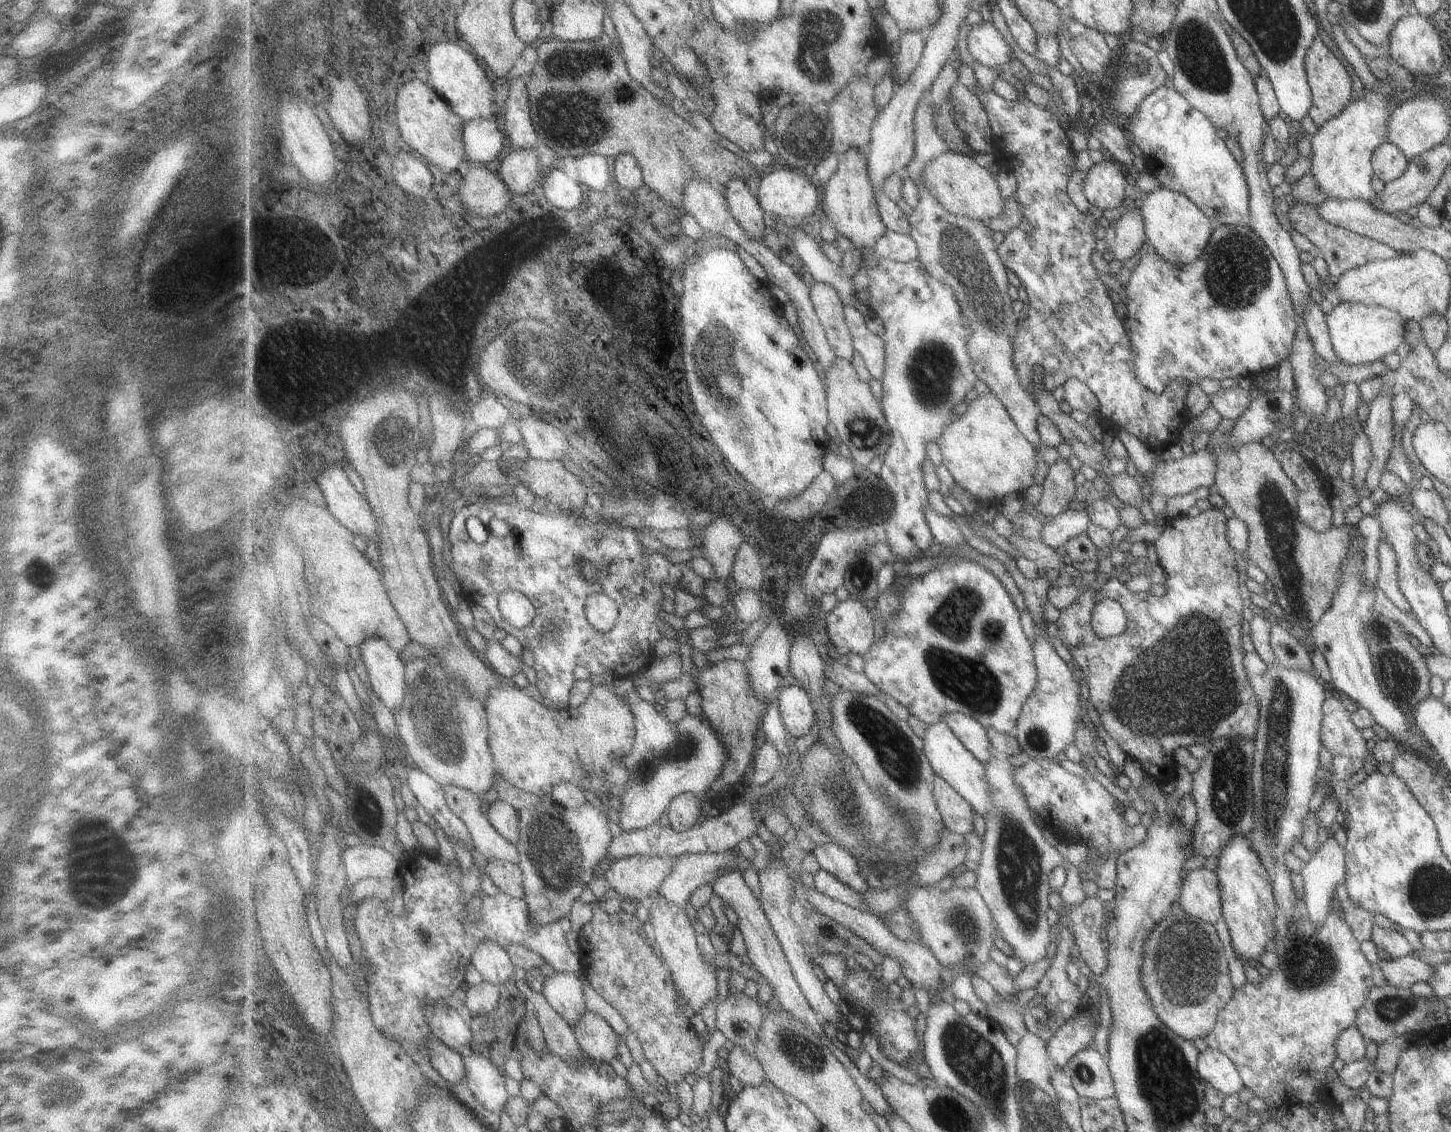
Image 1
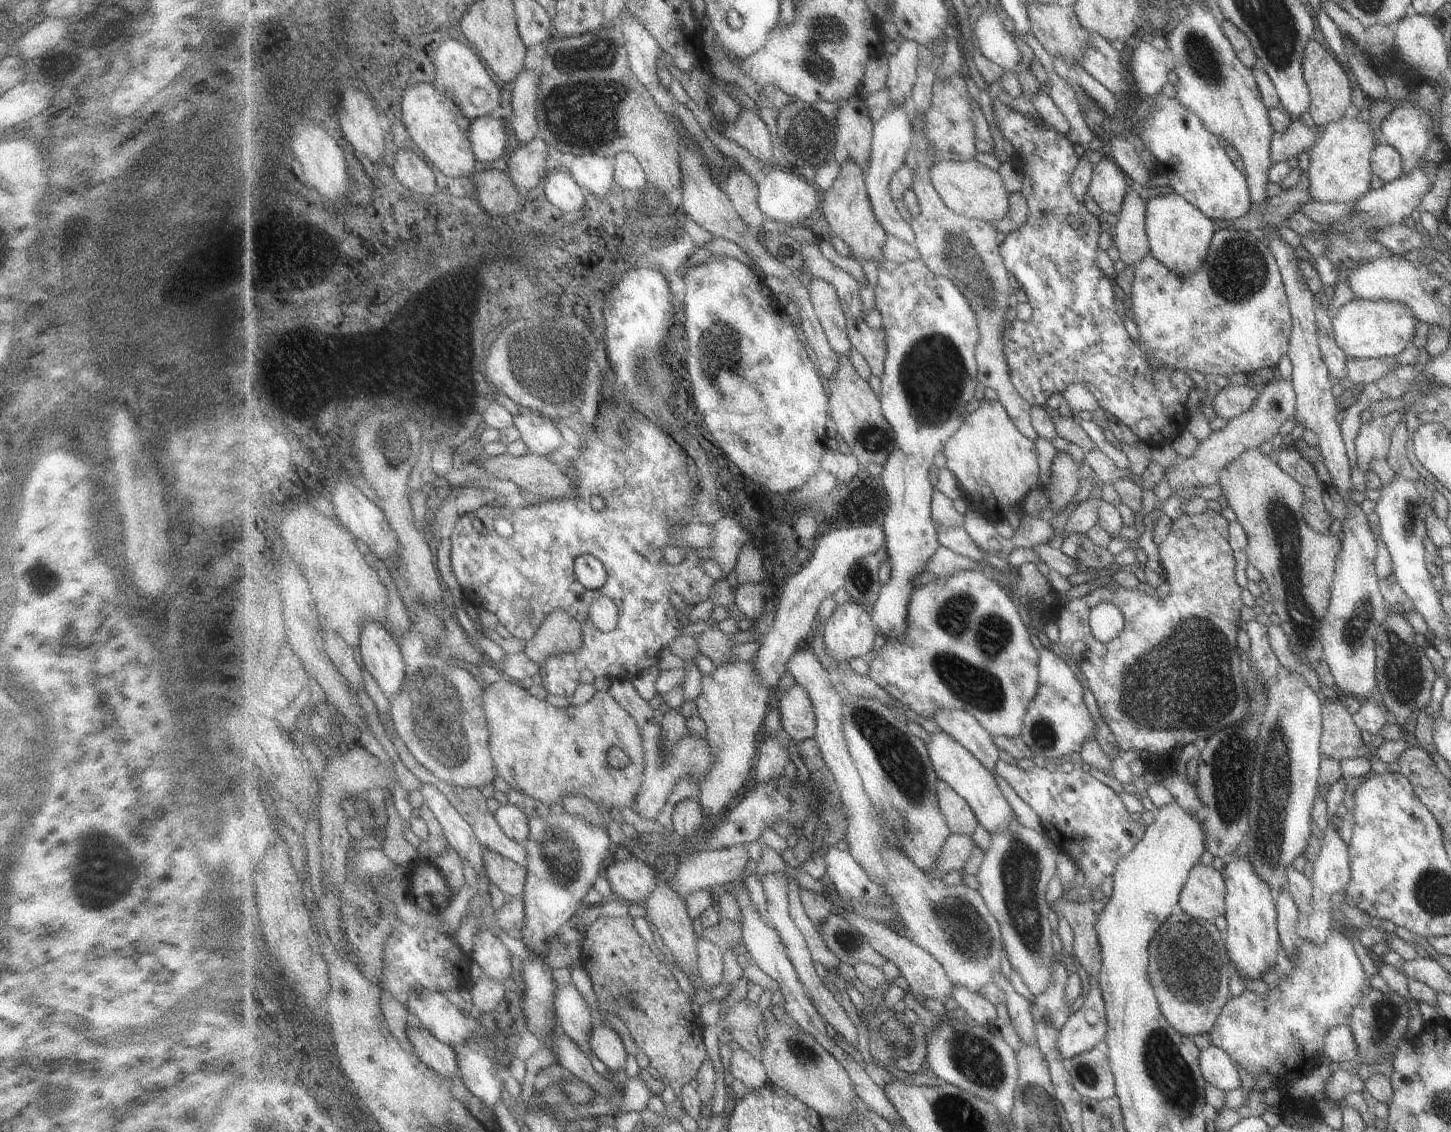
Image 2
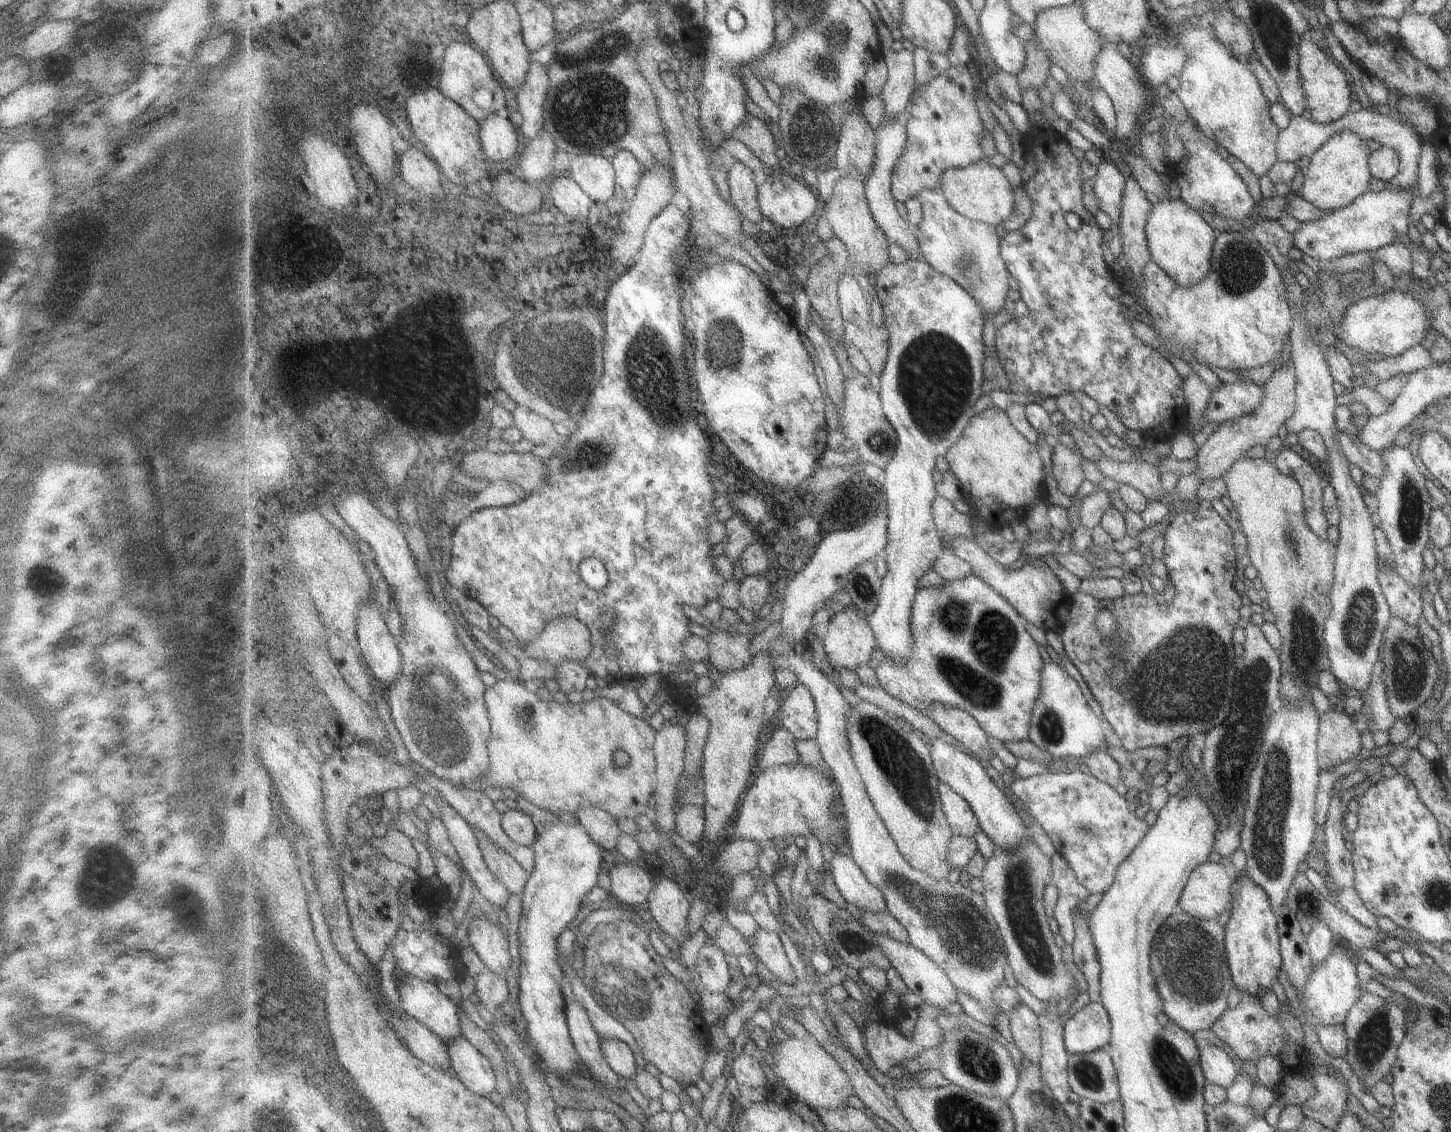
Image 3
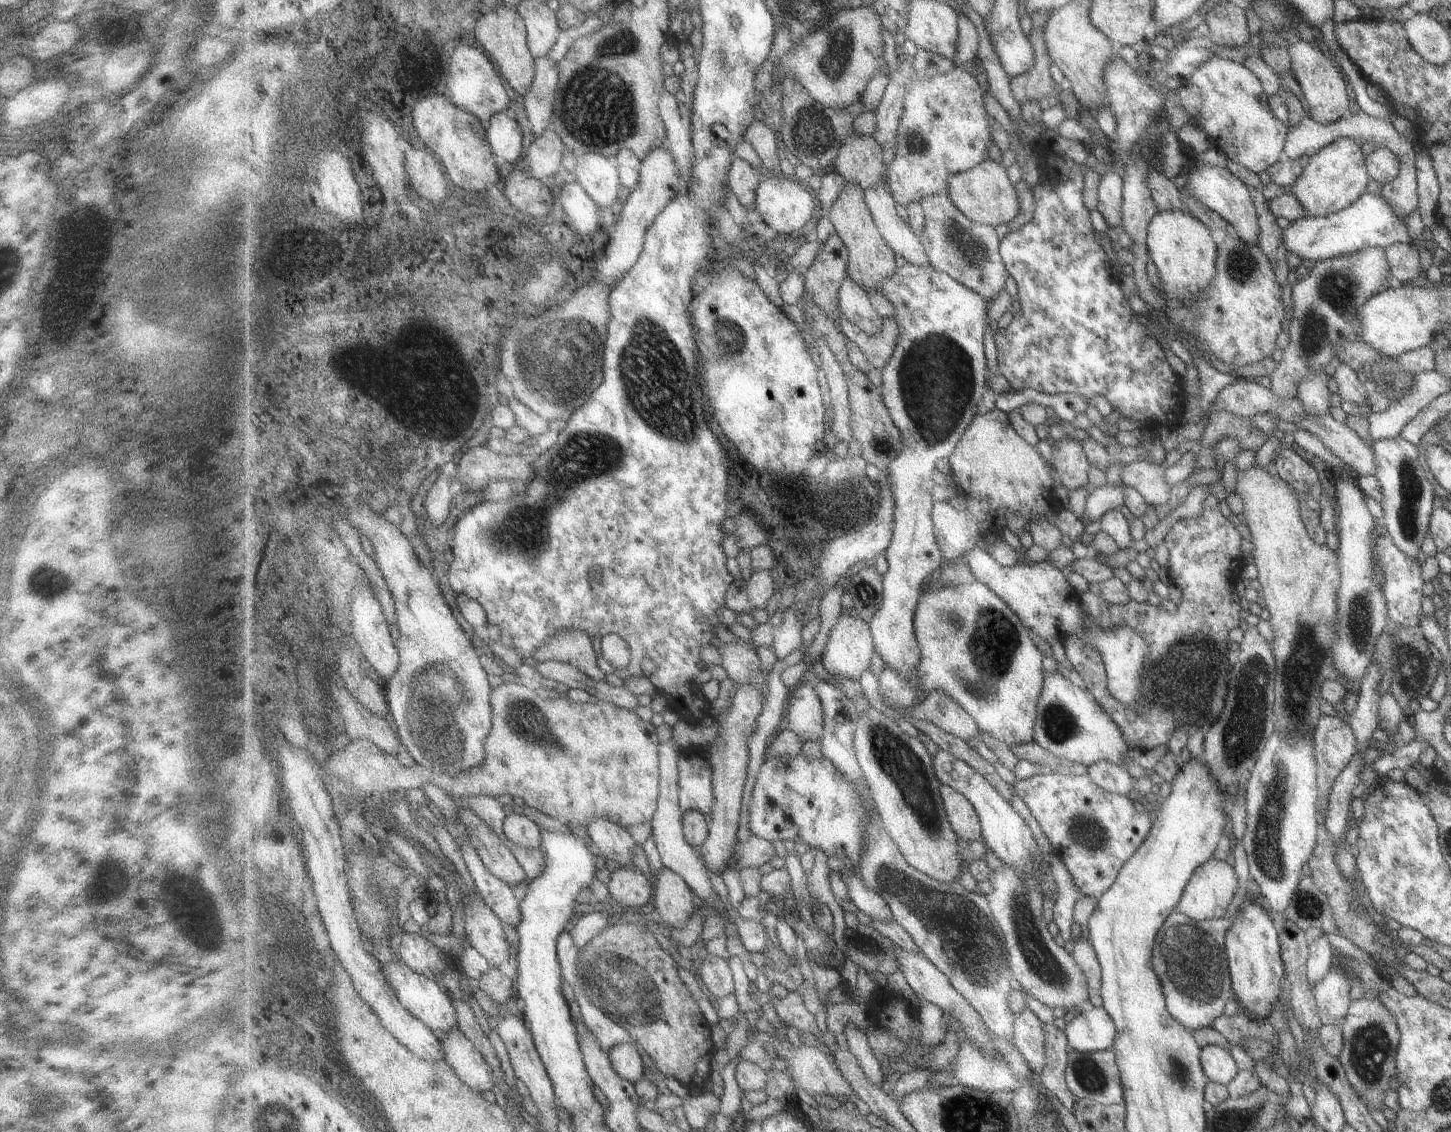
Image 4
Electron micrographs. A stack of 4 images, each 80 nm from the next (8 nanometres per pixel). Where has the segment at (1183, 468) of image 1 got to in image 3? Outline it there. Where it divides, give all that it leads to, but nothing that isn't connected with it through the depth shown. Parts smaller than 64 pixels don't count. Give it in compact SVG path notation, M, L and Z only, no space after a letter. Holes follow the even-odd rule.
M1290 359L1288 361L1286 366L1275 369L1269 380L1261 386L1263 396L1253 412L1220 423L1217 430L1209 434L1203 445L1199 446L1194 456L1196 467L1193 473L1197 477L1203 481L1220 477L1249 448L1257 444L1265 446L1272 436L1276 436L1279 426L1294 411L1294 368Z

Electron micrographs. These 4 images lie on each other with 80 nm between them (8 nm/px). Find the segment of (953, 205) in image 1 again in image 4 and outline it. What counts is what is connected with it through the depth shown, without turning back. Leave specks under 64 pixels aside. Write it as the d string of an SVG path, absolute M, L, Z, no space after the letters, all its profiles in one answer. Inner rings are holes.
M991 158L964 173L953 175L949 181L948 195L966 217L994 227L1008 225L1021 212L1016 184L1009 180L1007 169Z

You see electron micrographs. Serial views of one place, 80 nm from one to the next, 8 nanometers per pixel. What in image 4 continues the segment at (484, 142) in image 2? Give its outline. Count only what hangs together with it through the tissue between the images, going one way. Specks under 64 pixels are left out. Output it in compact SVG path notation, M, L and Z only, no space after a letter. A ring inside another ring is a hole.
M497 113L486 127L486 137L492 146L496 158L505 158L507 162L517 162L523 154L523 132L517 120L507 114Z

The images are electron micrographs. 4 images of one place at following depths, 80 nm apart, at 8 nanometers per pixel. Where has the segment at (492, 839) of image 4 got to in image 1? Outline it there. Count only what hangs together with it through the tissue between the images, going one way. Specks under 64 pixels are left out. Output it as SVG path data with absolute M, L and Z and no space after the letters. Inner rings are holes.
M489 859L487 860L485 873L501 893L524 898L524 872L519 863Z

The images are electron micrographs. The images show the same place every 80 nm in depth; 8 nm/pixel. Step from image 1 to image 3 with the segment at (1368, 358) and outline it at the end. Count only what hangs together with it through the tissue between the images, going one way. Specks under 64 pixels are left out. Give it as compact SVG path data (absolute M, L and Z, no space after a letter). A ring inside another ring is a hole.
M1388 290L1352 302L1332 332L1337 339L1360 352L1390 357L1419 345L1431 326L1428 310L1411 293Z

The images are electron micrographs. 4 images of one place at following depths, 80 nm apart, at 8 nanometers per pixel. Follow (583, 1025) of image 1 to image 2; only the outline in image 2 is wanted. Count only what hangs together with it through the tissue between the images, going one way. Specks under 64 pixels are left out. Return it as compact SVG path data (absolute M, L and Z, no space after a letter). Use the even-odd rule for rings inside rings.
M595 1025L590 1036L593 1054L597 1056L609 1071L624 1069L627 1066L627 1050L621 1036L606 1025Z

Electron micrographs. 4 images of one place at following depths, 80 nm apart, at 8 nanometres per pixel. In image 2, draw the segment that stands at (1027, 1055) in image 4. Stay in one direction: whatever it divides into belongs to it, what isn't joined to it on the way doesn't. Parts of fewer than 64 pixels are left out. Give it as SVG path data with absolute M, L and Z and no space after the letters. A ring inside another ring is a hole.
M997 973L994 983L1008 992L1006 1006L1010 1022L1021 1042L1037 1045L1036 1024L1031 1010L1032 1002L1015 990L1011 978L1007 978L1005 974Z

